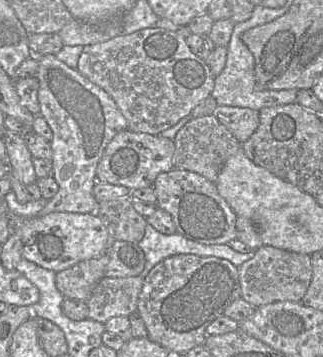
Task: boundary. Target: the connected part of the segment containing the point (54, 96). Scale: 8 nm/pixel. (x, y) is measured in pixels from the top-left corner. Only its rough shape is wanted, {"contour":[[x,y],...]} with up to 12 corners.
{"contour":[[52,54],[37,58],[39,115],[58,192],[37,217],[95,213],[97,165],[127,121]]}

